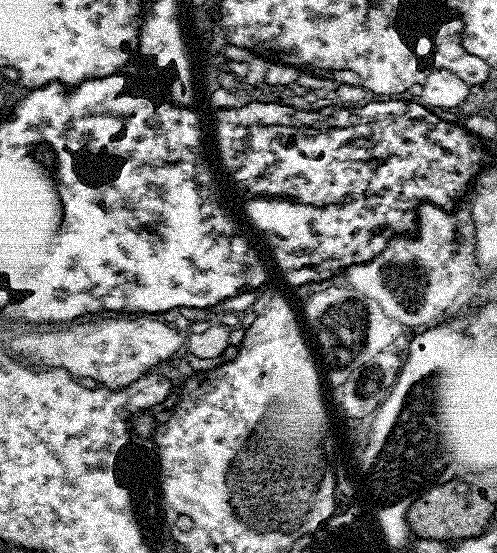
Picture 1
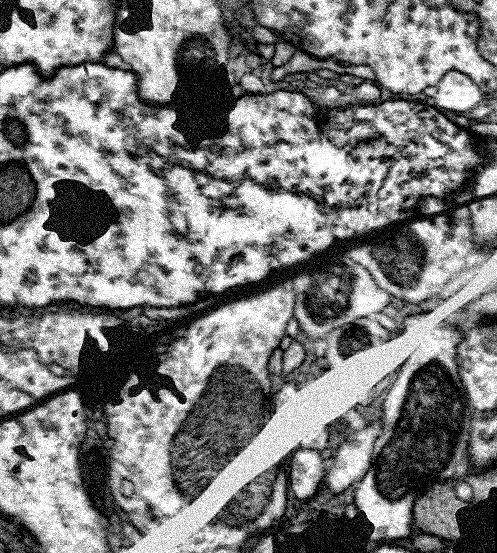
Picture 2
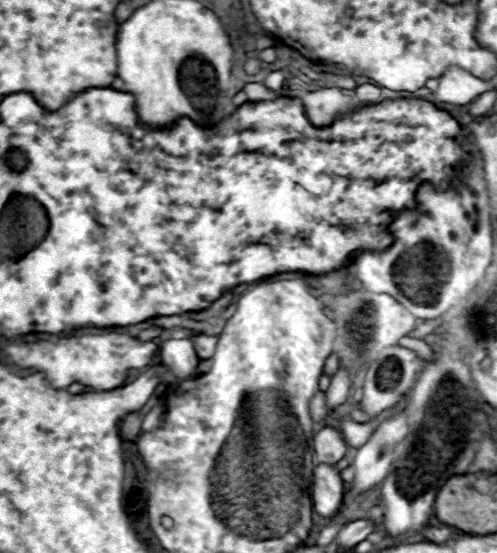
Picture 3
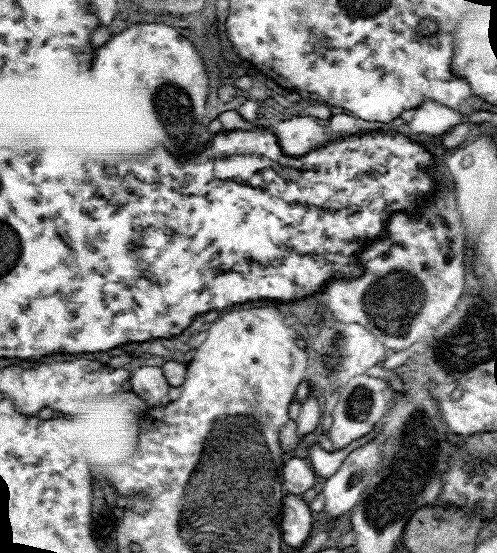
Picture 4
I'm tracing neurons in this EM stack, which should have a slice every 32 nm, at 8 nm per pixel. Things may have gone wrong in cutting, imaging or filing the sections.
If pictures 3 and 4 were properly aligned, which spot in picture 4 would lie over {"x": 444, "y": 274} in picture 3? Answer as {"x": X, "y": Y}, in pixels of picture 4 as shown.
{"x": 415, "y": 305}

